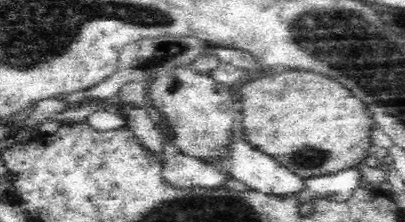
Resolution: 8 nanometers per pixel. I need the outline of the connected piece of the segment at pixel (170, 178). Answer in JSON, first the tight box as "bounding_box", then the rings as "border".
{"bounding_box":[162,154,231,189],"border":[[[178,154],[162,163],[162,182],[176,189],[213,189],[225,186],[231,179],[218,166],[202,162],[202,159]]]}

